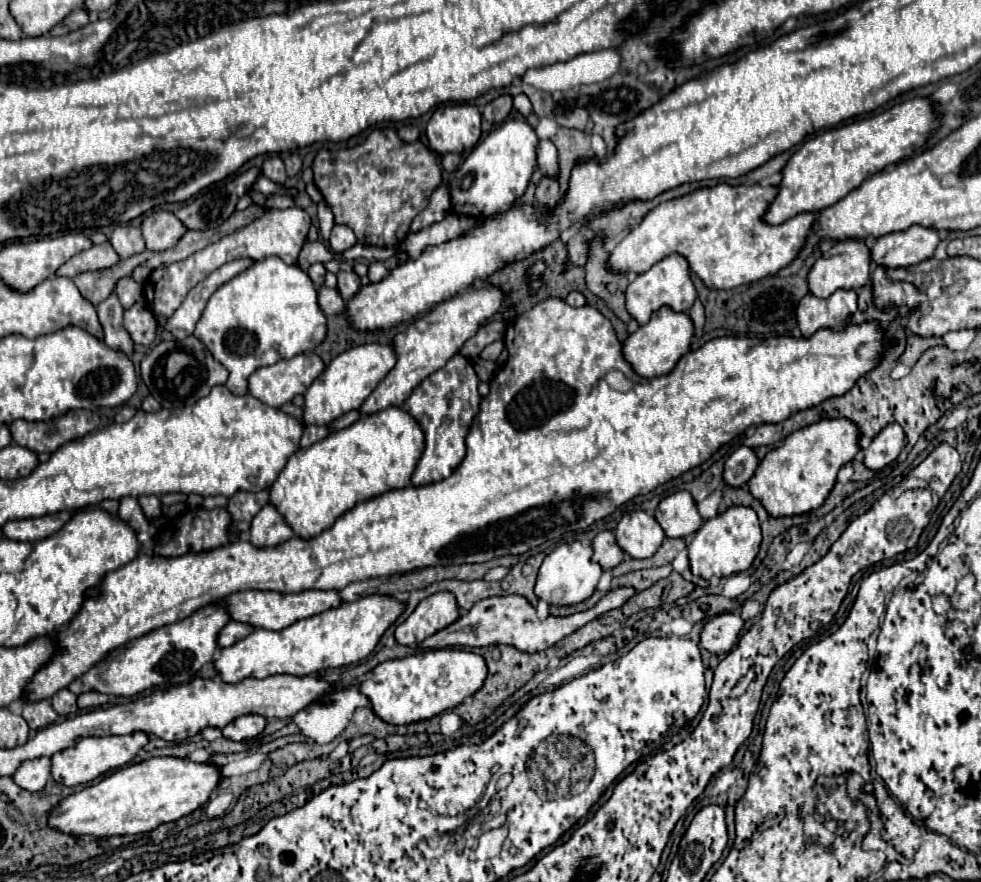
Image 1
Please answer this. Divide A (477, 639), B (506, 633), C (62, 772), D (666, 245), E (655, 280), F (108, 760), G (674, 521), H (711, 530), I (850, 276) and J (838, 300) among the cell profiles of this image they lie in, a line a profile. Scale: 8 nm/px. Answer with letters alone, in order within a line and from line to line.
A B
C F
D
E
G
H
I
J

